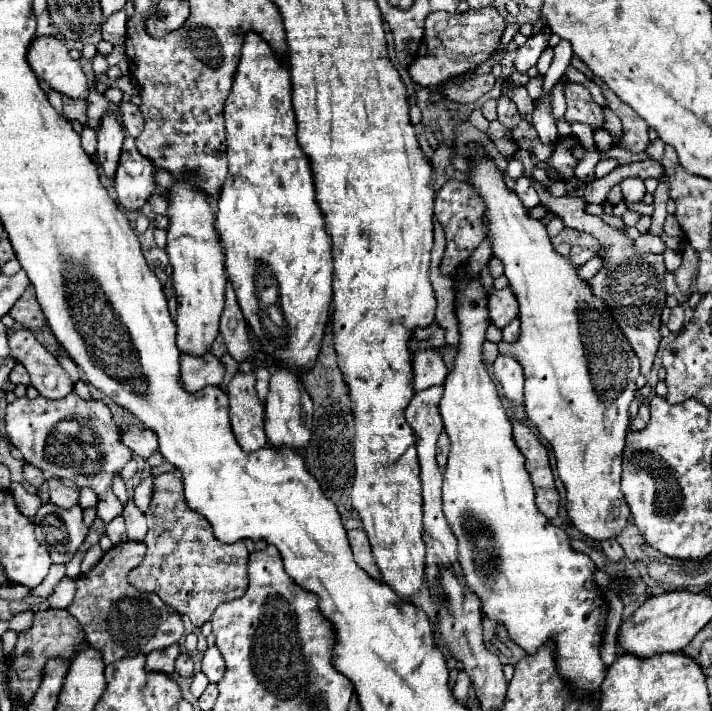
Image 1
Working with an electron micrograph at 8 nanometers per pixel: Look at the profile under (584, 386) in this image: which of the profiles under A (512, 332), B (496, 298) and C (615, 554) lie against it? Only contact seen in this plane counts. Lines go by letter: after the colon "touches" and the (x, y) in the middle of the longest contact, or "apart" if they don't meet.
A: touches (519, 333)
B: touches (516, 299)
C: touches (606, 540)

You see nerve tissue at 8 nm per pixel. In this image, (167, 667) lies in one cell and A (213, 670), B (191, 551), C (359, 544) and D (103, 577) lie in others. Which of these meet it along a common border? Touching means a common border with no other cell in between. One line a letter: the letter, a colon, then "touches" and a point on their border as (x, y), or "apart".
A: apart
B: apart
C: apart
D: touches (162, 648)

